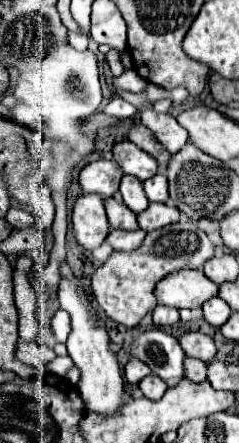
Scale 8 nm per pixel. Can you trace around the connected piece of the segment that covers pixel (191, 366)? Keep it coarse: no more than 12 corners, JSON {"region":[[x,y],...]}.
{"region":[[185,358],[185,378],[207,380],[207,362]]}

